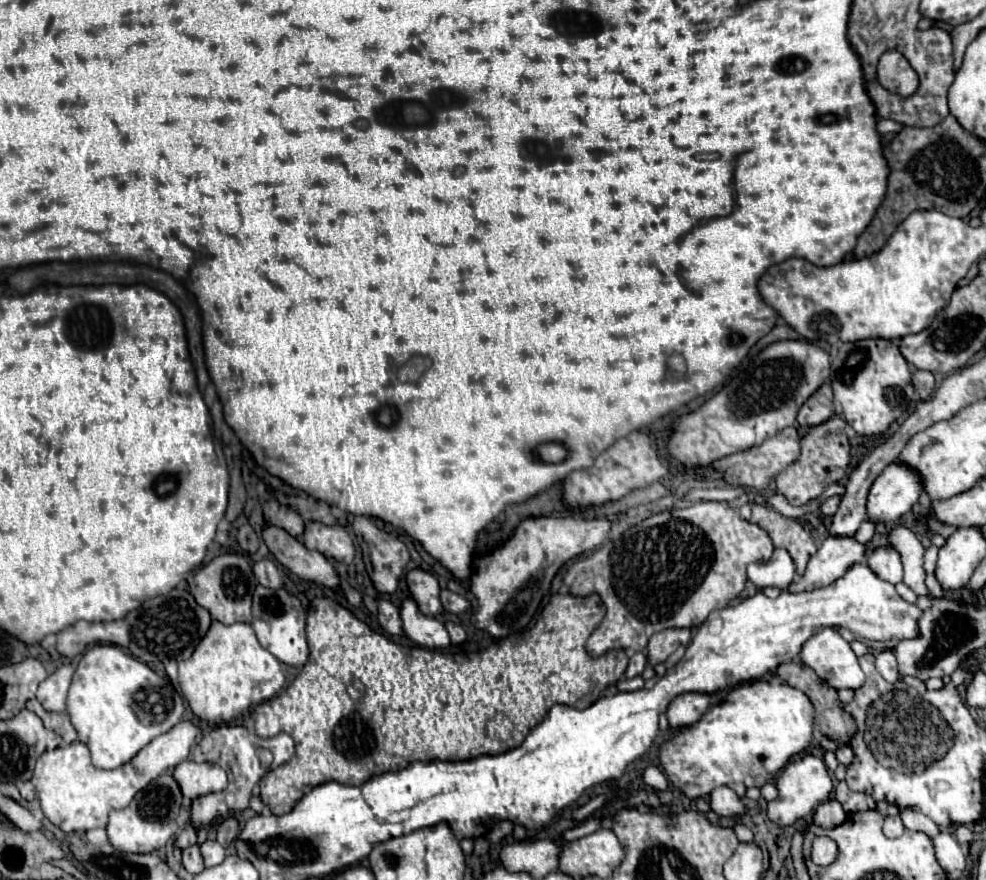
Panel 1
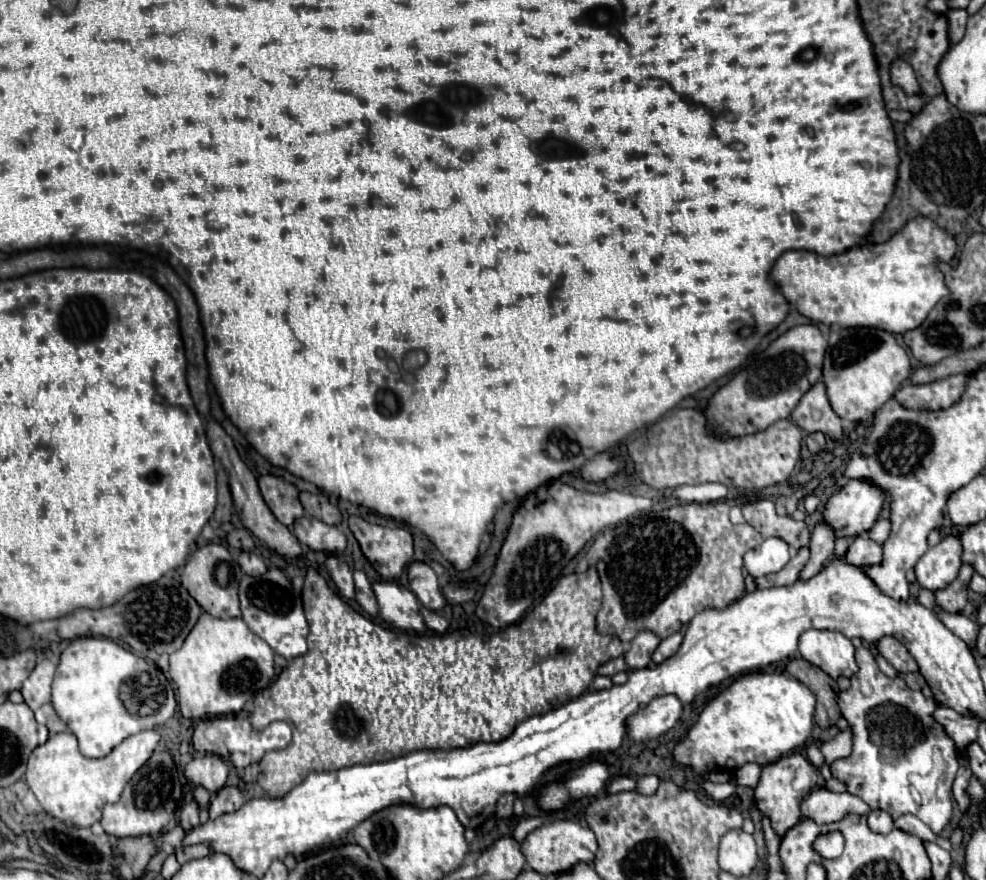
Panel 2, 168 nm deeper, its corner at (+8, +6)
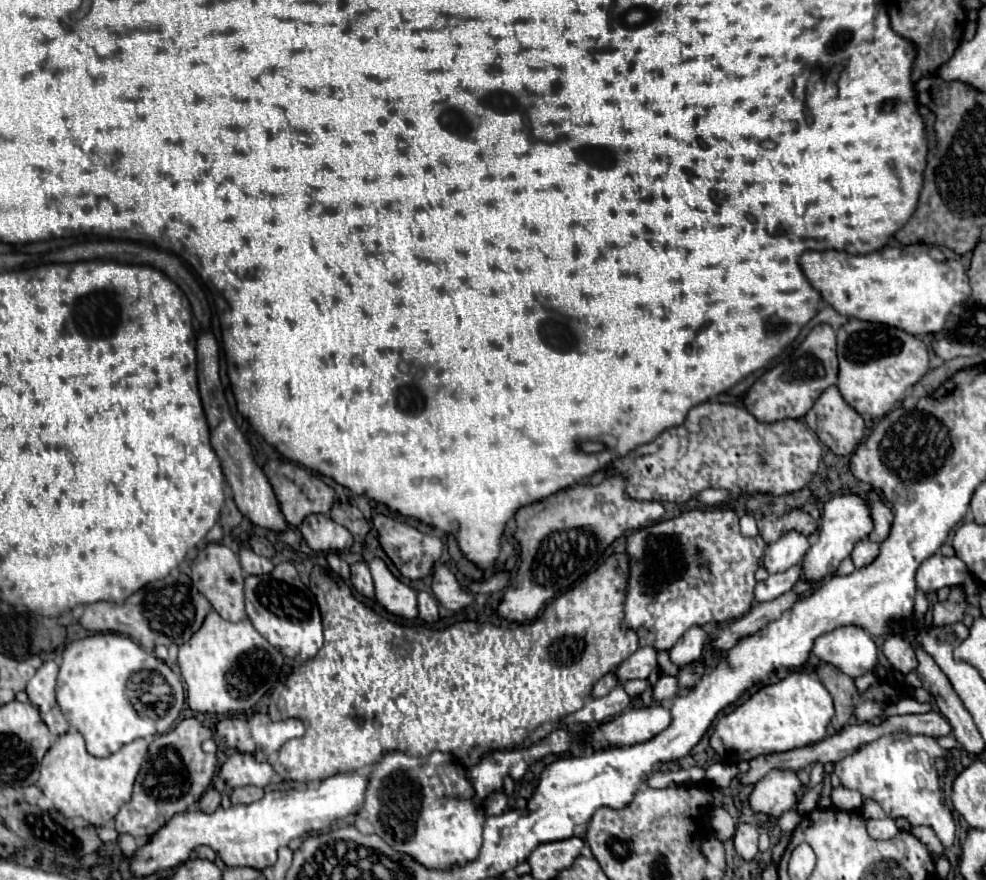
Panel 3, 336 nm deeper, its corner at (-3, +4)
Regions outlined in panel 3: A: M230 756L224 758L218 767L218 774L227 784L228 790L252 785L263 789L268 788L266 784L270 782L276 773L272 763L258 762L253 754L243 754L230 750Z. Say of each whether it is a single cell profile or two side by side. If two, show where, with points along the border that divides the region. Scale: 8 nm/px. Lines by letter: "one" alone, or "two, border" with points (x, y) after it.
A: one

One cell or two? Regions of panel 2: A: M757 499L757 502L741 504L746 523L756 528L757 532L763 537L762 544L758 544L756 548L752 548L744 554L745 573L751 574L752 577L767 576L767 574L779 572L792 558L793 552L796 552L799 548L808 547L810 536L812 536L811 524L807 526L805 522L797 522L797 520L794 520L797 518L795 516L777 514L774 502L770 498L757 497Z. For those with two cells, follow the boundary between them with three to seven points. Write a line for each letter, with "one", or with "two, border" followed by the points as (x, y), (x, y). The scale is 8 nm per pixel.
A: two, border (763, 539), (772, 536), (780, 537), (792, 552)

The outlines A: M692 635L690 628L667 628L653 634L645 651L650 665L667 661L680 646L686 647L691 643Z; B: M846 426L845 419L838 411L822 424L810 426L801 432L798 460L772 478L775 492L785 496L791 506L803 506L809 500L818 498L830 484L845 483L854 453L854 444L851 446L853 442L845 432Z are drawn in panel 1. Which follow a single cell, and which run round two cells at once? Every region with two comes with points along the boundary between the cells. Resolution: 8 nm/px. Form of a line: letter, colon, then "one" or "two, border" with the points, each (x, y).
A: one
B: one

